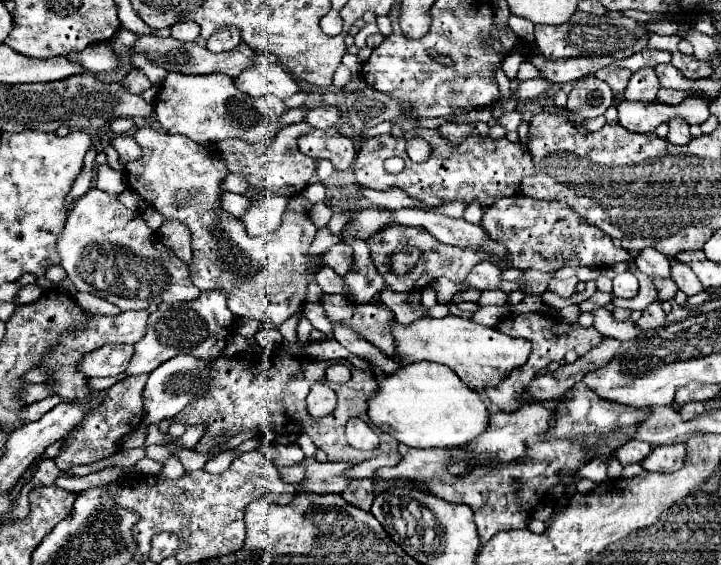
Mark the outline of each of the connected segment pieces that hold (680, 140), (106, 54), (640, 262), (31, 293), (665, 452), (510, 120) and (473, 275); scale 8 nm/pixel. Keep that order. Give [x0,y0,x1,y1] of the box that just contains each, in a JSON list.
[[668,118,692,144],[68,44,116,72],[636,248,670,278],[13,284,43,305],[642,444,686,472],[498,110,524,132],[464,260,502,290]]

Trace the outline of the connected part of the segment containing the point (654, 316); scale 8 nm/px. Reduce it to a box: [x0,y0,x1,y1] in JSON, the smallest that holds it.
[636,302,666,330]

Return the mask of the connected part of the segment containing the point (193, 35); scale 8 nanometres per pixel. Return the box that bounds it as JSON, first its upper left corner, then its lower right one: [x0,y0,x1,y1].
[170,22,200,42]

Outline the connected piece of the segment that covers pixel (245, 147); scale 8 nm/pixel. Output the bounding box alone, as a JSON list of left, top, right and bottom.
[218,122,316,198]

